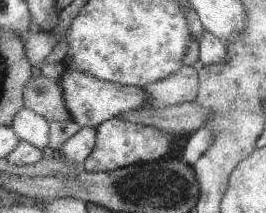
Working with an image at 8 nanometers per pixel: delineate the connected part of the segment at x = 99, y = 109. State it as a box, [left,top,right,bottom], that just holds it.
[58,59,146,129]

